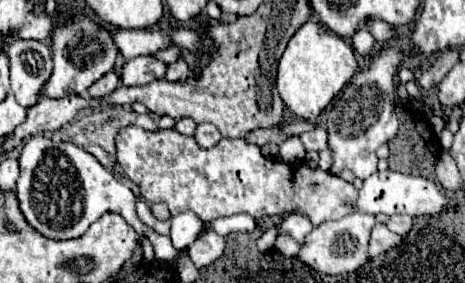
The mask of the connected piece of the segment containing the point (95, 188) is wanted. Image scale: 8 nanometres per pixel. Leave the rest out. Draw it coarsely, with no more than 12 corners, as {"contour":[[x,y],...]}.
{"contour":[[39,134],[19,154],[27,222],[79,238],[117,212],[173,262],[137,218],[133,192],[83,148]]}

